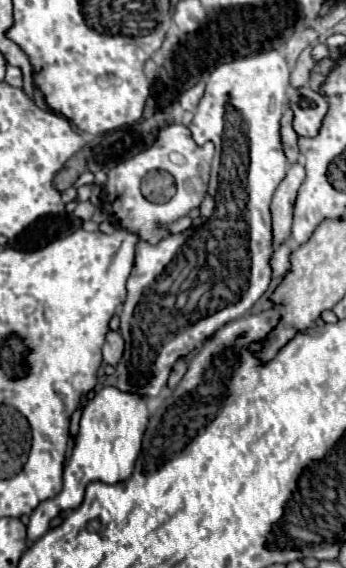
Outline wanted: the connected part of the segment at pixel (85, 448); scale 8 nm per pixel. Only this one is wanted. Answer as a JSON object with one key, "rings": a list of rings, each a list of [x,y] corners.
{"rings":[[[117,387],[101,389],[83,409],[79,433],[75,437],[75,445],[71,451],[69,461],[63,469],[63,489],[53,499],[41,501],[37,509],[31,513],[31,521],[27,525],[28,543],[33,543],[47,533],[49,521],[59,515],[61,511],[69,511],[81,505],[83,493],[87,483],[101,481],[101,483],[119,483],[131,477],[131,469],[135,467],[135,459],[141,449],[141,439],[147,427],[147,403],[145,397],[121,393]]]}

